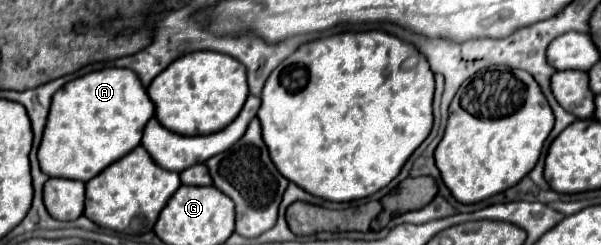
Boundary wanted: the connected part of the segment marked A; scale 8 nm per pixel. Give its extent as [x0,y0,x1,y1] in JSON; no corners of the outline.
[37,68,155,182]

